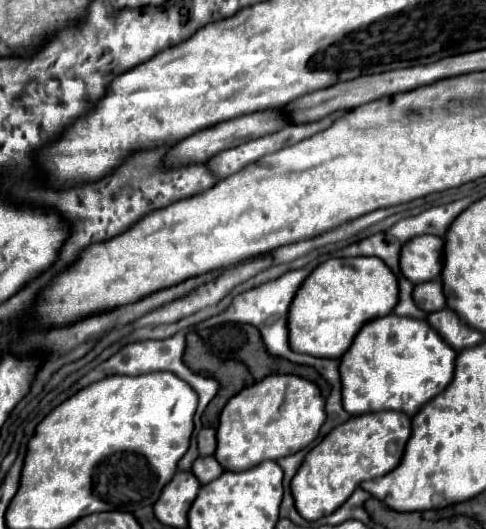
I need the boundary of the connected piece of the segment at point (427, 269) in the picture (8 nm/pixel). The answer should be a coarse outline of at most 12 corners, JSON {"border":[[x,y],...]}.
{"border":[[435,236],[409,240],[401,272],[413,284],[441,276],[445,242]]}

